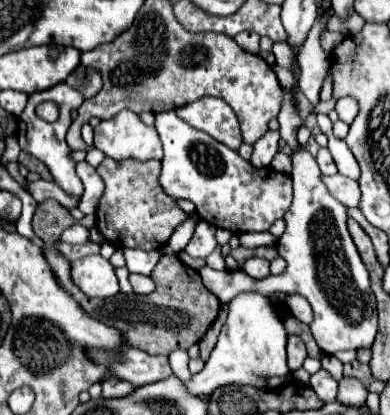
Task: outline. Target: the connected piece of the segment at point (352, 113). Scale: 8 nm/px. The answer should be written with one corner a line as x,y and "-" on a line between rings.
342,97
342,99
338,99
338,103
336,103
336,111
338,111
338,115
340,115
342,121
352,123
354,117
356,117
356,113
358,113
358,103
356,103
356,99
352,99
352,97

